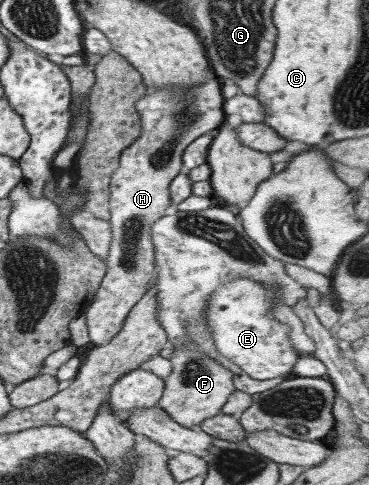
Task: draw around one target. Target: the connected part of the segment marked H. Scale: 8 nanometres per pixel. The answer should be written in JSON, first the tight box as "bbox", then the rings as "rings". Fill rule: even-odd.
{"bbox":[84,77,225,345],"rings":[[[209,77],[204,84],[183,90],[179,86],[163,86],[163,88],[148,87],[147,92],[137,101],[136,108],[141,114],[141,135],[120,155],[119,167],[113,172],[110,183],[110,200],[112,234],[106,259],[106,273],[100,287],[86,304],[84,314],[88,325],[91,341],[95,345],[105,345],[120,332],[128,313],[149,291],[156,278],[154,268],[154,246],[152,246],[152,225],[169,211],[173,210],[170,196],[170,183],[184,170],[182,155],[184,149],[204,133],[215,133],[223,124],[225,114],[222,95],[222,80]]]}

